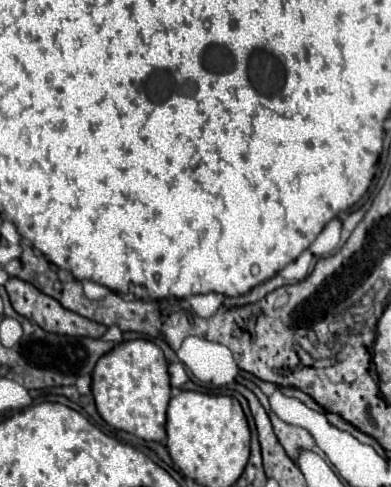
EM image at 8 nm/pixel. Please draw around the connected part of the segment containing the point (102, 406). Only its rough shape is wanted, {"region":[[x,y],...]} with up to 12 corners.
{"region":[[128,340],[92,372],[98,414],[166,438],[168,360]]}

